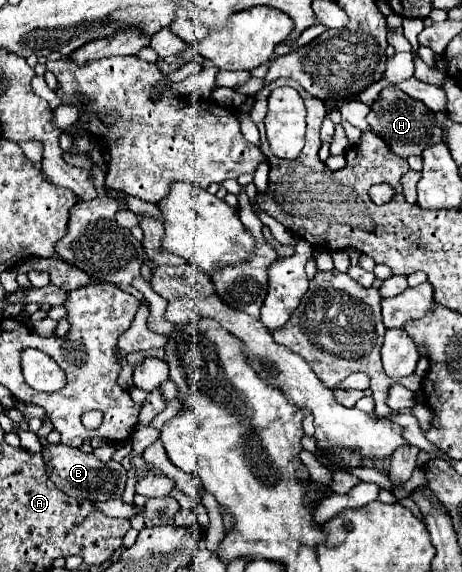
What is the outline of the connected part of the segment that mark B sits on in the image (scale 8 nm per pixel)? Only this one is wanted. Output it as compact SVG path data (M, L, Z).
M47 445L43 447L43 459L47 463L47 473L51 481L71 497L85 497L89 501L109 501L119 499L125 491L127 471L117 461L99 461L93 453L83 453L81 449L69 445Z

